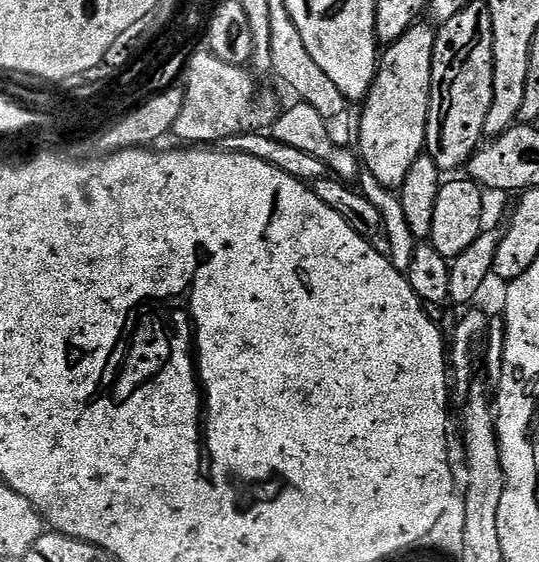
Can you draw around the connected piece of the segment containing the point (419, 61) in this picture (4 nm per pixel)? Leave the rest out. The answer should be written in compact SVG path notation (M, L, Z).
M416 24L406 30L397 41L390 43L382 55L379 72L366 102L362 103L363 115L359 118L359 146L357 154L362 165L383 186L398 188L403 185L409 168L424 153L427 145L427 113L431 107L431 73L436 31L424 24Z

